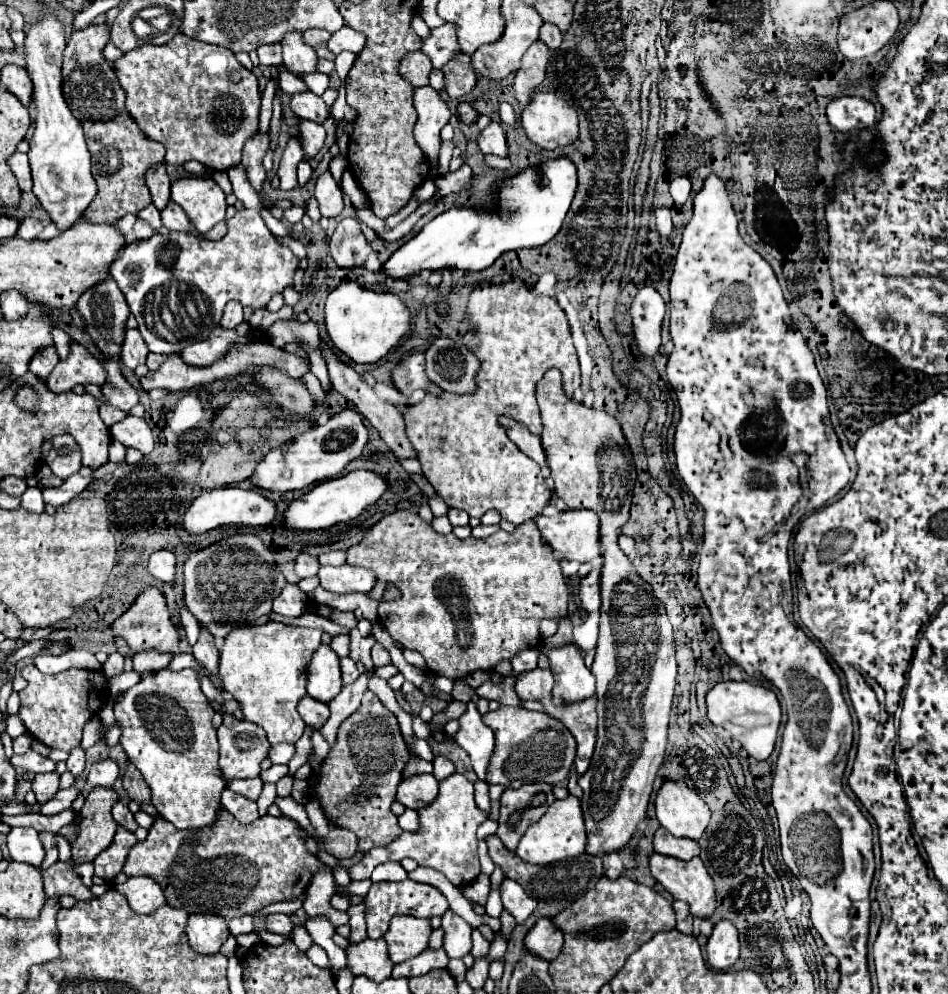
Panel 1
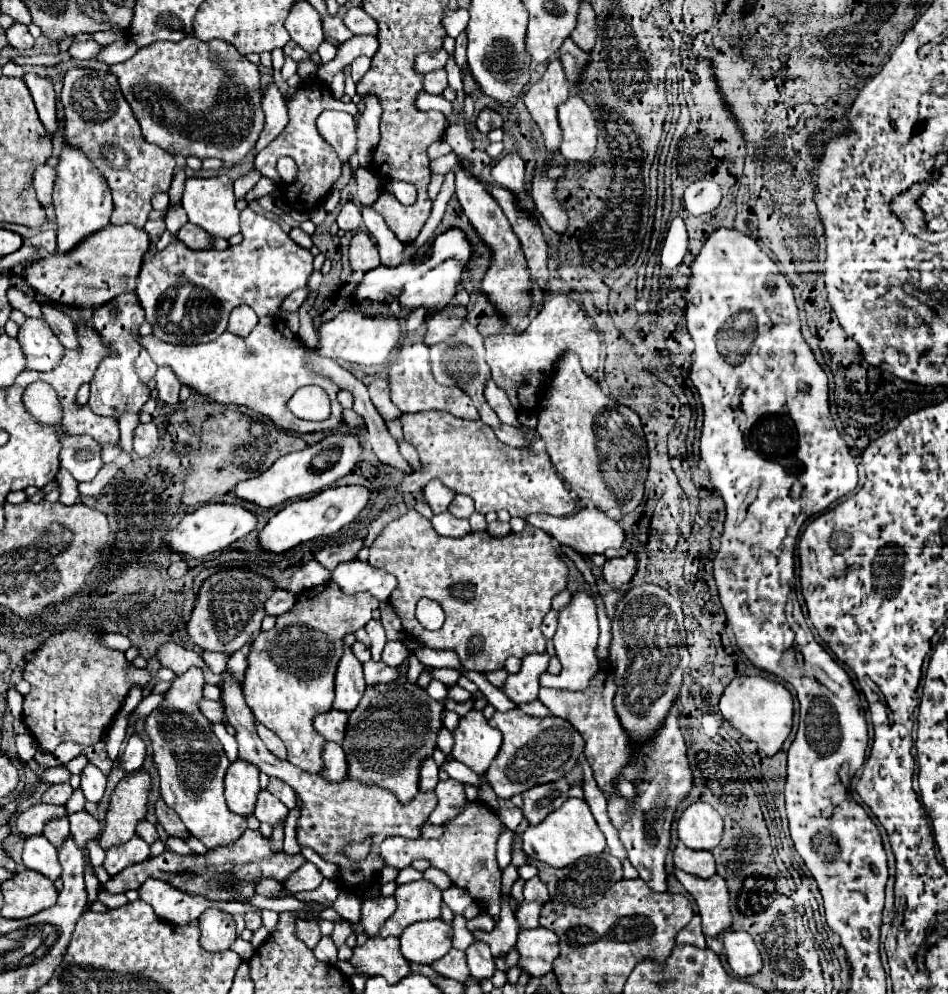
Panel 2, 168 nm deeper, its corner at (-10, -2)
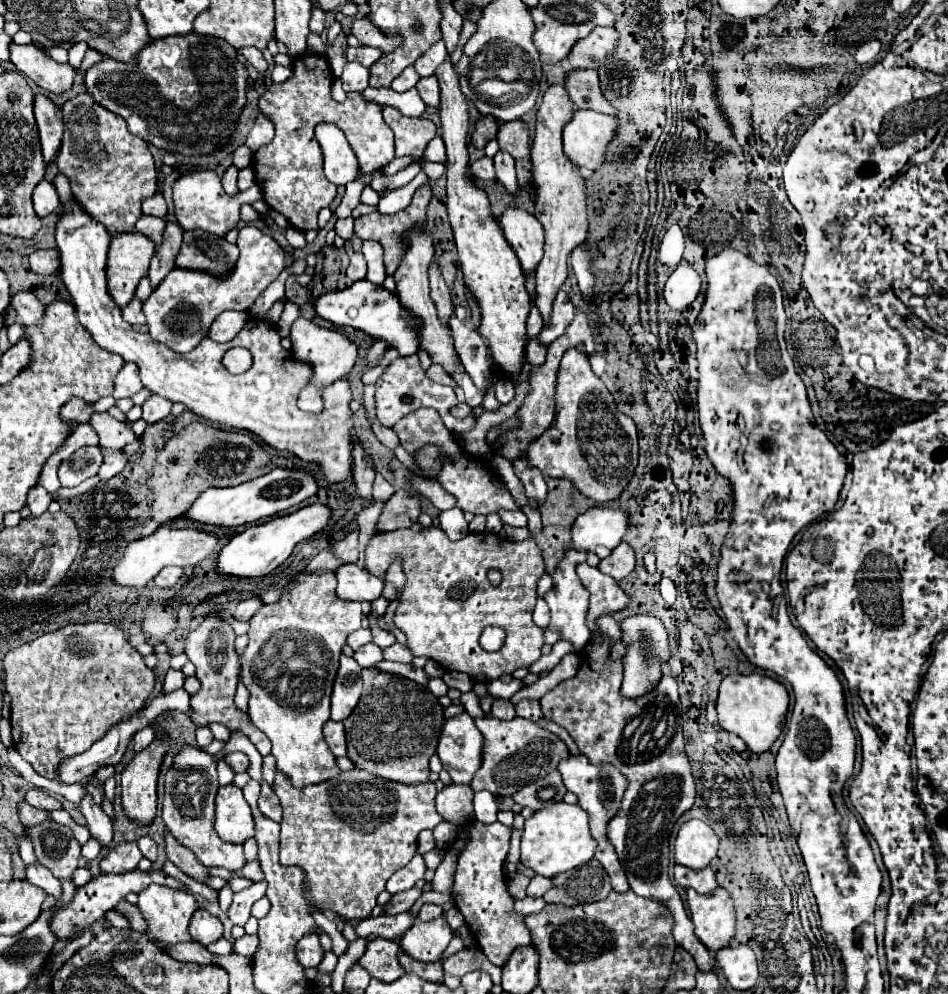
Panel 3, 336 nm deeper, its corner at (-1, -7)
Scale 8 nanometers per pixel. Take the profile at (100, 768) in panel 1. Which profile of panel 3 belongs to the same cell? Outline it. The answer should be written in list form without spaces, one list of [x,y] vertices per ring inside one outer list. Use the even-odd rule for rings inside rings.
[[[146,726],[140,732],[136,732],[134,734],[134,748],[136,748],[136,752],[144,750],[152,740],[154,740],[154,728],[152,726]]]

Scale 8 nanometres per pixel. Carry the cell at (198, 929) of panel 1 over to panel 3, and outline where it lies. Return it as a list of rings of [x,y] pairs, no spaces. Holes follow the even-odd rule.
[[[206,910],[194,912],[194,916],[190,920],[190,936],[196,942],[200,942],[202,946],[208,946],[208,944],[216,942],[218,938],[222,938],[222,932],[224,932],[222,922],[216,916],[208,914]]]

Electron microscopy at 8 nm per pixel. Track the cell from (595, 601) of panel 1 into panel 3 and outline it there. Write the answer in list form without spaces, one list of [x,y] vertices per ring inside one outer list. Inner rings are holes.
[[[620,542],[612,554],[604,560],[600,560],[598,568],[600,572],[604,574],[610,574],[612,578],[616,580],[622,580],[626,578],[632,570],[634,570],[634,564],[636,564],[636,556],[634,556],[634,550],[626,544],[626,542]]]

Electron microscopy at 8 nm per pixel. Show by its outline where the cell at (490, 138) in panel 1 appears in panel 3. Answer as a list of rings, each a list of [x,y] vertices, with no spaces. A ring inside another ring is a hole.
[[[506,208],[502,214],[502,230],[516,252],[522,272],[526,276],[536,272],[540,258],[544,256],[544,236],[540,222],[520,208]]]

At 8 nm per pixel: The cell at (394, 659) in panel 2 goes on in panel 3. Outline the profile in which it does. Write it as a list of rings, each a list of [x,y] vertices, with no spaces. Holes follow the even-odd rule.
[[[400,642],[392,644],[390,648],[384,650],[384,658],[386,660],[398,660],[398,662],[412,662],[414,660],[414,654]]]

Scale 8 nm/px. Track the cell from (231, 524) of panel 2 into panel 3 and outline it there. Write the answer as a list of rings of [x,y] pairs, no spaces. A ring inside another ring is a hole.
[[[160,526],[150,536],[134,540],[126,546],[122,560],[112,570],[112,580],[120,586],[146,586],[166,566],[196,566],[200,560],[214,554],[214,546],[218,544],[218,540],[218,536],[200,530],[176,530]]]

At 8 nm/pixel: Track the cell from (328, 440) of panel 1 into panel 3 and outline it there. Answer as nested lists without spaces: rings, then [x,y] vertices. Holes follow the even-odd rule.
[[[276,468],[260,478],[254,478],[250,482],[232,488],[208,488],[206,492],[200,494],[200,498],[196,498],[196,502],[188,508],[188,512],[184,512],[184,518],[210,524],[210,526],[220,526],[220,528],[236,528],[236,526],[268,520],[274,514],[280,514],[284,510],[302,504],[306,498],[314,496],[316,492],[318,486],[310,470]]]

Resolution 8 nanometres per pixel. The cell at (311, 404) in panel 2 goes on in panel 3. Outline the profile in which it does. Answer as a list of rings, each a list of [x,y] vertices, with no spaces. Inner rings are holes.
[[[298,318],[292,324],[290,340],[292,340],[292,358],[296,358],[296,362],[306,362],[312,366],[312,378],[310,378],[308,386],[300,392],[298,408],[306,410],[306,412],[322,412],[322,408],[324,408],[322,390],[326,386],[330,386],[332,382],[344,378],[354,368],[356,358],[358,358],[358,348],[348,338],[344,338],[340,332],[316,326],[314,322],[310,322],[306,318]]]

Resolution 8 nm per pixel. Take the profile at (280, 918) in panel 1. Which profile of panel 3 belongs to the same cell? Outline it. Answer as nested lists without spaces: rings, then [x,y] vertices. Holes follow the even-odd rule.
[[[306,934],[300,938],[300,942],[296,946],[296,960],[300,962],[300,966],[316,968],[320,964],[322,956],[324,956],[324,950],[322,950],[316,934]]]

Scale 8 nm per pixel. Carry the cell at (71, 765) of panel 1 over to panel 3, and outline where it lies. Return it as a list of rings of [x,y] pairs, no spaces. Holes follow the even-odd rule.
[[[90,796],[82,798],[82,804],[80,804],[80,810],[88,822],[88,830],[90,830],[90,836],[94,836],[102,848],[108,848],[112,838],[114,838],[114,826],[112,826],[112,820],[104,814],[104,810],[100,806],[94,804],[94,800]]]

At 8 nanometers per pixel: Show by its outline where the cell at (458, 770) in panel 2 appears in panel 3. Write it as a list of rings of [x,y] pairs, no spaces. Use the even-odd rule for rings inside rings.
[[[476,792],[474,810],[476,810],[478,822],[482,822],[482,824],[496,822],[496,802],[494,802],[494,796],[490,792]]]

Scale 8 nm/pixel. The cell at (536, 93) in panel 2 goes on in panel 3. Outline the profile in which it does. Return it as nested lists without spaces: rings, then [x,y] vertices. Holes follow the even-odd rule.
[[[550,86],[542,98],[542,104],[538,108],[538,120],[536,120],[536,132],[532,140],[532,174],[536,178],[538,186],[538,198],[536,198],[536,212],[534,216],[544,226],[544,258],[536,270],[536,296],[532,298],[532,304],[540,310],[544,318],[544,326],[548,324],[552,302],[556,298],[556,292],[566,280],[568,272],[568,256],[570,252],[584,242],[588,232],[588,216],[586,216],[586,180],[580,176],[576,164],[564,156],[562,152],[562,130],[572,120],[574,104],[566,92],[564,86]]]

